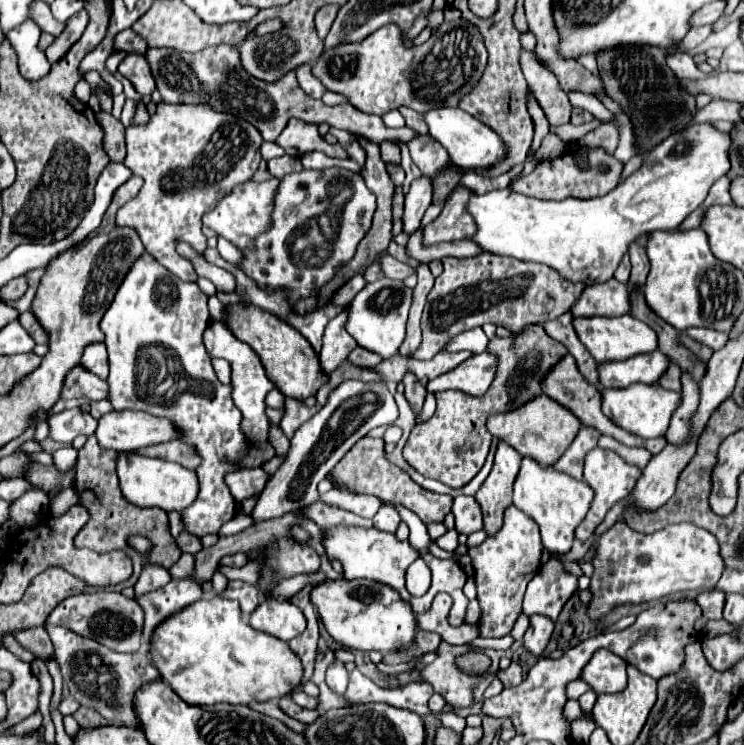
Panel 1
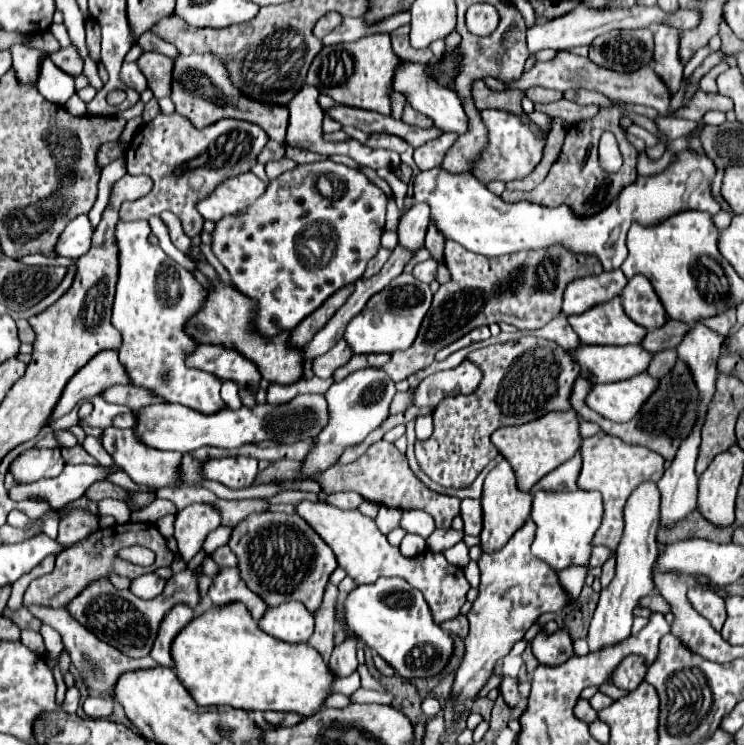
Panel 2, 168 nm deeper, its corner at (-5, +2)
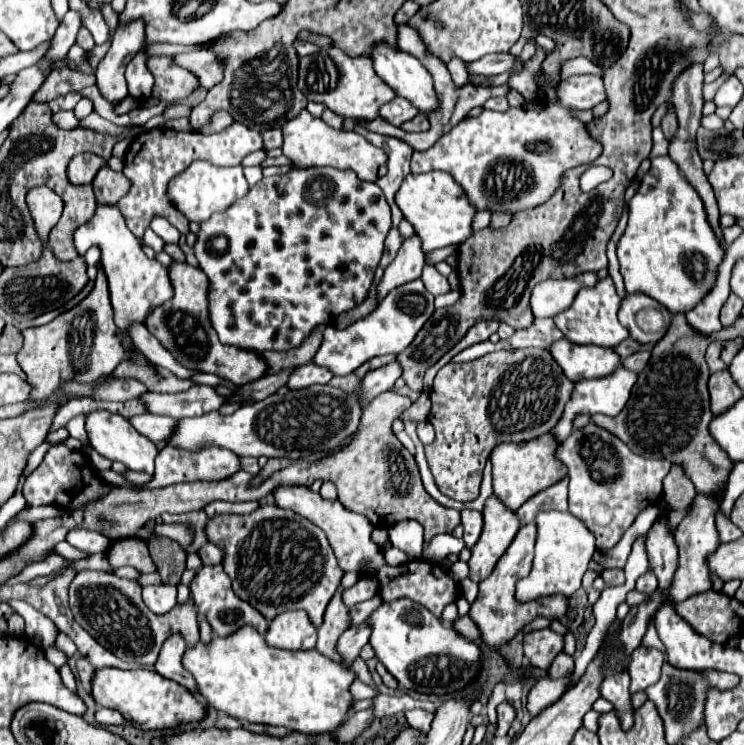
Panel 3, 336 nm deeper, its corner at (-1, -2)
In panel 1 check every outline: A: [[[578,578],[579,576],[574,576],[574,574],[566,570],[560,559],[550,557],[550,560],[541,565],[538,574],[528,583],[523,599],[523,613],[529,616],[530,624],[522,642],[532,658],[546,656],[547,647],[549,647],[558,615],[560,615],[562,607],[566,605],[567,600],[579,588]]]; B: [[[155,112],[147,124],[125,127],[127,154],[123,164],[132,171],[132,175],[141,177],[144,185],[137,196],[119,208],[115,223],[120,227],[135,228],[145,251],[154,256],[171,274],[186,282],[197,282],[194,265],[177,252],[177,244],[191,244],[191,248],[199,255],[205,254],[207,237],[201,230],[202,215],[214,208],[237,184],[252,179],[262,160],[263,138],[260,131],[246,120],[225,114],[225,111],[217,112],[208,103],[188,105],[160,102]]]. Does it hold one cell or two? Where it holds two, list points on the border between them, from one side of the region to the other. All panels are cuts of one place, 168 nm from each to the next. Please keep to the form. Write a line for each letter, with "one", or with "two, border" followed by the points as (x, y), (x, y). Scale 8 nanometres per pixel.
A: two, border (529, 616), (533, 613), (543, 614), (554, 623)
B: one

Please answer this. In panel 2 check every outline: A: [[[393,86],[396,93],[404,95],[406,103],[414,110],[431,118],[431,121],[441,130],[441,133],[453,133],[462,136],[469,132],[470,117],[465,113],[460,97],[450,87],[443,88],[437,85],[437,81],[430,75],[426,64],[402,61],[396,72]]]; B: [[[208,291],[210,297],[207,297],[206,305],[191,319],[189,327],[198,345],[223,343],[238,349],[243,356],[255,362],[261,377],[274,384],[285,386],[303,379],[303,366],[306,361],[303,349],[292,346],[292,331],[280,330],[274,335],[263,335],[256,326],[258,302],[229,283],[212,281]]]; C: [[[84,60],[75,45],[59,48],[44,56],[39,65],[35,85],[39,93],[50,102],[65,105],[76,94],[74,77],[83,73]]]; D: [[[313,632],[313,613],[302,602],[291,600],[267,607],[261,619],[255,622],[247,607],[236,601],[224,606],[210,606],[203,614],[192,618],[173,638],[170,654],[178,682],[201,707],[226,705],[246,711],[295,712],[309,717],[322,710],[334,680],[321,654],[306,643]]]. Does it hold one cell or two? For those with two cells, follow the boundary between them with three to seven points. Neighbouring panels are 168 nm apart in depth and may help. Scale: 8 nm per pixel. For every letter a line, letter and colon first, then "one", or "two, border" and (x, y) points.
A: one
B: one
C: two, border (49, 54), (50, 59), (56, 65), (73, 77)
D: two, border (258, 622), (257, 624), (265, 632), (278, 639), (305, 643)

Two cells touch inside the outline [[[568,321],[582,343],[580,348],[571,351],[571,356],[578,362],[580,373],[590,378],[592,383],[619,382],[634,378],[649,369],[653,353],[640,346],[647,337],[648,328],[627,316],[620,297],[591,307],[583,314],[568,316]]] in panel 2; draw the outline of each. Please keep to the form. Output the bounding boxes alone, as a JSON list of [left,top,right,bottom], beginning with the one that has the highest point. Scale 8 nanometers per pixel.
[[568,297,648,346],[571,344,653,384]]

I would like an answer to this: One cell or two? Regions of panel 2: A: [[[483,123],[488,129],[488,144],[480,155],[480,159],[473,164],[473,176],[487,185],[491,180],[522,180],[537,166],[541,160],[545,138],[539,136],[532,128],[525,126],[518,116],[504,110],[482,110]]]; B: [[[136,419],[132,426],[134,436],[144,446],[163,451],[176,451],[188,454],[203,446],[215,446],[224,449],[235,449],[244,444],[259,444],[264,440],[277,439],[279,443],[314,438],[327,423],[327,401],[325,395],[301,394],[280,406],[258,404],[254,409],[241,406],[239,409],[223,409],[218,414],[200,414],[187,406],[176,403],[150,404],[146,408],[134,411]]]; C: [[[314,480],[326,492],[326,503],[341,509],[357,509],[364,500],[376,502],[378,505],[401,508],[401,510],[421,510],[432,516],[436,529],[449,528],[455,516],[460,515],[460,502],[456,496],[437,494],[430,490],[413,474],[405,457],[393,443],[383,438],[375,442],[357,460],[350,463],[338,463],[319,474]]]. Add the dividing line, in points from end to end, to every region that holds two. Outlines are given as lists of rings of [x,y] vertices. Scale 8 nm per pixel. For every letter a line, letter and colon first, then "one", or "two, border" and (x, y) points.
A: one
B: one
C: two, border (328, 495), (334, 492), (351, 490), (364, 499)

